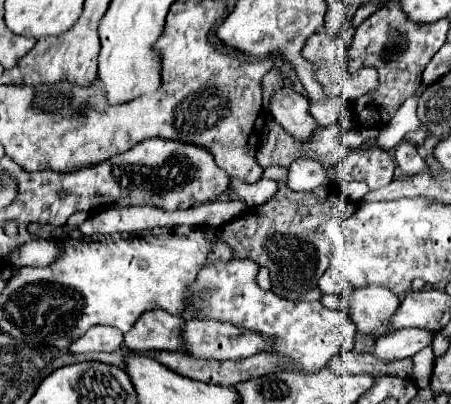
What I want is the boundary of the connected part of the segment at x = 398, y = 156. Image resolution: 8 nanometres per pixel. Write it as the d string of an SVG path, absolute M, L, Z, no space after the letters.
M401 142L395 148L395 162L397 162L397 166L401 168L401 172L405 176L413 176L413 174L421 172L423 166L425 166L423 158L417 154L417 148L409 142Z

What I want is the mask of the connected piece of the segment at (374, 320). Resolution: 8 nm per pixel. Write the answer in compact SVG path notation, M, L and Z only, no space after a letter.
M381 284L355 288L351 294L341 296L343 308L361 332L373 332L381 322L389 320L401 302L397 294Z

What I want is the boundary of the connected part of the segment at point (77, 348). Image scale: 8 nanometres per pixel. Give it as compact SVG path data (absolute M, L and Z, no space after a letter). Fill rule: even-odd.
M93 326L77 342L69 346L73 354L87 352L117 352L123 346L123 332L113 326Z

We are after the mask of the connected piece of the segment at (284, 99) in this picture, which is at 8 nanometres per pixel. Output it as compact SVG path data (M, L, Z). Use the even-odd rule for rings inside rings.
M279 88L271 96L271 116L297 140L307 140L317 130L309 114L309 100L293 88Z

